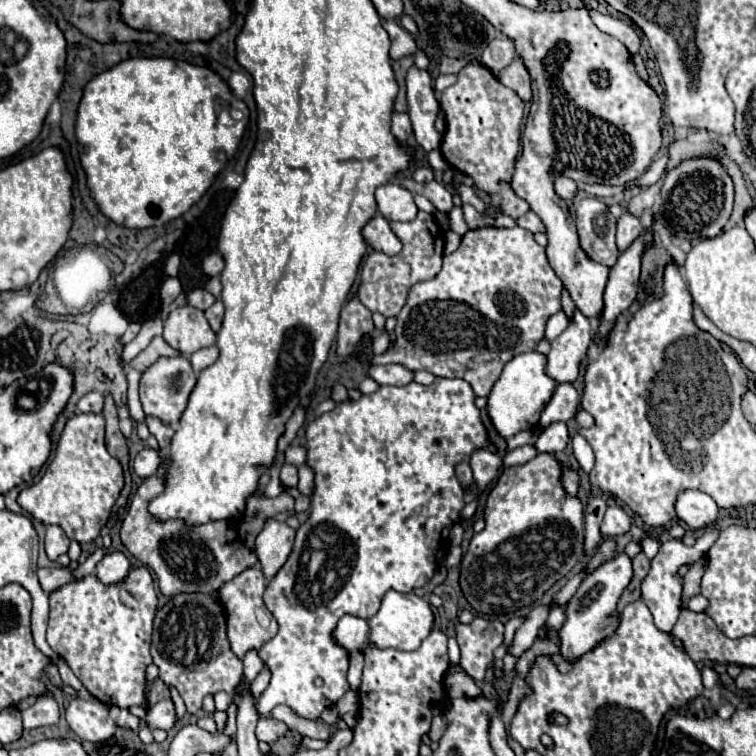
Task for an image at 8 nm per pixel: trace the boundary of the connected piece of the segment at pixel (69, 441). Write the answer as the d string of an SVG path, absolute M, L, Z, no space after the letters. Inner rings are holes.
M79 413L65 423L55 459L47 467L47 475L21 491L17 503L37 521L45 525L59 525L69 539L89 543L99 537L99 531L107 523L121 489L123 471L119 461L107 453L103 415Z

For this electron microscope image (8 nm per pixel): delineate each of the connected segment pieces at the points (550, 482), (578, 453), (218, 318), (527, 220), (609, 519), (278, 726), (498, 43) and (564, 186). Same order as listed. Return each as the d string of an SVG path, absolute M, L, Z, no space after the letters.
M539 453L535 459L527 461L525 465L517 465L517 467L507 467L503 469L499 481L495 483L495 487L491 489L489 493L489 499L487 499L487 509L485 509L485 529L481 533L477 533L473 539L471 539L471 545L467 549L467 553L463 555L463 561L461 561L461 577L459 577L459 585L461 585L461 591L463 591L463 597L469 601L469 605L477 611L477 613L483 613L483 615L489 615L489 617L497 617L497 611L501 611L503 615L509 615L509 613L515 613L523 607L529 607L533 605L535 601L539 601L543 597L543 593L547 593L559 579L563 579L575 565L579 565L579 561L583 559L583 537L585 537L585 525L583 525L583 505L579 501L579 497L569 497L561 485L561 469L559 469L559 463L553 459L551 453Z
M581 435L573 437L573 451L575 451L575 457L579 461L579 467L585 473L589 473L595 465L595 457L593 457L593 449L589 449L589 443Z
M217 299L217 301L205 311L205 317L207 317L211 329L217 333L217 331L221 329L221 323L223 323L223 303L221 303L221 299Z
M533 211L521 215L521 217L517 219L517 225L523 227L523 229L529 229L529 231L533 231L533 233L545 233L545 225L543 225L543 221L541 221Z
M609 505L605 519L601 523L601 533L607 537L619 537L619 535L625 535L631 529L631 525L633 521L621 505Z
M261 719L257 723L257 735L259 735L259 739L263 739L261 735L279 735L279 737L283 737L285 733L287 733L287 725L281 723L281 721L277 721L277 719Z
M501 37L501 39L493 39L485 51L481 53L481 63L491 69L493 73L501 71L505 65L509 65L509 61L513 61L515 57L515 45L509 37Z
M557 177L557 179L555 179L555 191L557 191L557 195L559 195L561 199L569 201L569 199L575 197L577 185L575 185L575 181L569 179L569 177Z

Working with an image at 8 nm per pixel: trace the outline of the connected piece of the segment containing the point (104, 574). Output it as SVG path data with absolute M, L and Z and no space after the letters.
M115 551L115 553L109 553L105 555L99 563L97 563L97 569L95 569L95 577L105 583L105 585L113 585L117 581L121 581L127 573L129 573L131 565L127 561L127 557L121 553L121 551Z

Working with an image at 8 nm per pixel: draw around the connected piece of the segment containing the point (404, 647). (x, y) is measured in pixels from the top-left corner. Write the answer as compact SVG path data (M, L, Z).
M389 591L385 593L379 611L367 619L369 625L369 641L379 649L401 649L401 651L413 651L421 645L421 641L431 633L433 629L433 611L429 603L415 593L397 593Z

